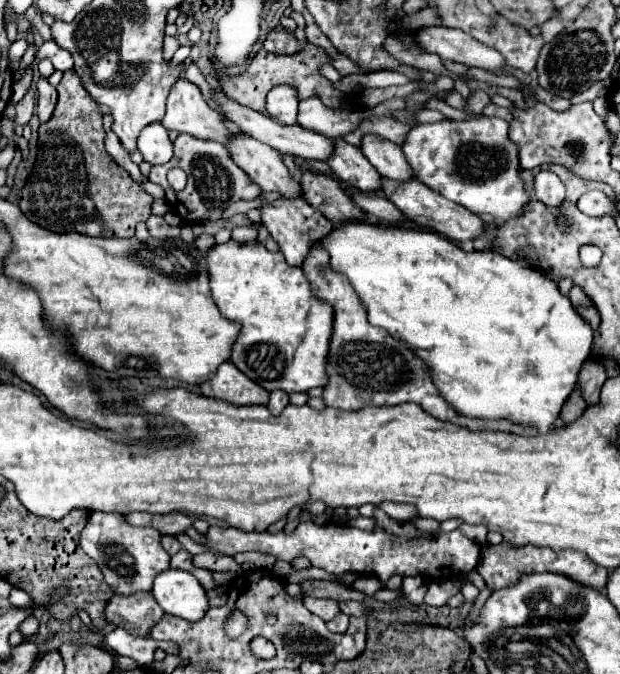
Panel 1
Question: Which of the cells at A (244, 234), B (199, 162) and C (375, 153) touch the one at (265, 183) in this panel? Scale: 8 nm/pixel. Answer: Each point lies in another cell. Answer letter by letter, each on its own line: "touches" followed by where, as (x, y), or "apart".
A: apart
B: touches (242, 169)
C: apart

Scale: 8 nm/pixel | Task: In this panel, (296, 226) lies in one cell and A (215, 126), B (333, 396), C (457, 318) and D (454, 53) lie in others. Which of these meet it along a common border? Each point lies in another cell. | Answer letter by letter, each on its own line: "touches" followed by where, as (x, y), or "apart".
A: apart
B: touches (305, 257)
C: touches (319, 237)
D: apart

